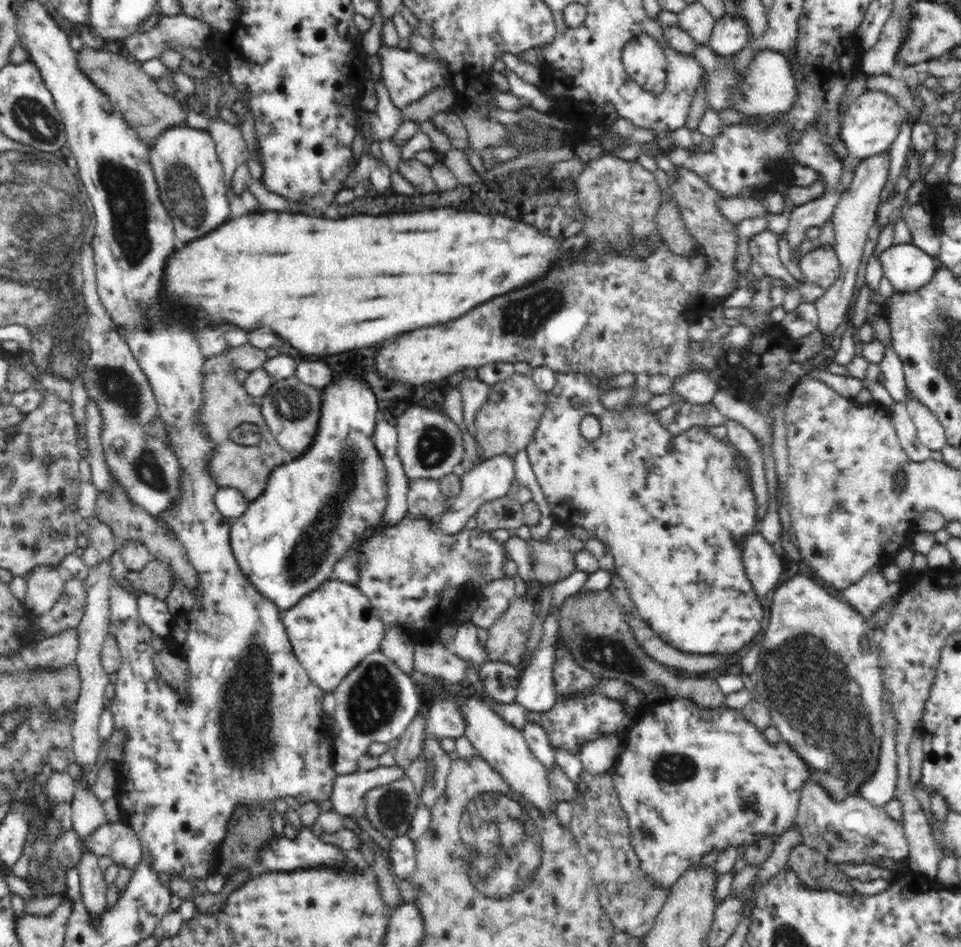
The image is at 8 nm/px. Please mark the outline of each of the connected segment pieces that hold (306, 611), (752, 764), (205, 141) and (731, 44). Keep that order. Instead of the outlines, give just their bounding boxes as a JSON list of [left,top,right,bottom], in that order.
[[283,578,386,693],[612,698,810,888],[149,126,229,242],[706,15,750,58]]

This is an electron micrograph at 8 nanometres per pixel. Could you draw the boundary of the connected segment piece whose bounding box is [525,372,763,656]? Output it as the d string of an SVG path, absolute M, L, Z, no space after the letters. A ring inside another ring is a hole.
M556 372L555 379L553 389L545 392L546 410L540 416L534 438L525 448L538 485L541 487L550 510L552 510L553 518L569 532L575 526L579 526L589 532L590 538L598 538L607 545L607 549L614 557L614 574L624 581L640 617L676 650L686 654L715 655L720 653L728 656L739 654L742 646L751 644L756 641L756 638L760 638L763 609L760 598L747 579L743 565L743 550L740 546L740 541L746 535L759 532L760 521L758 521L756 514L756 497L752 493L752 480L738 467L738 450L731 443L728 443L726 438L718 439L702 426L692 426L684 433L676 433L672 429L667 429L657 419L656 412L649 412L646 406L630 406L627 403L624 404L623 410L605 409L599 403L599 397L605 390L601 390L599 387L608 383L612 377L596 378L580 372L572 374ZM586 414L593 414L594 418L598 418L598 422L601 423L601 433L593 441L586 440L580 434L580 421Z

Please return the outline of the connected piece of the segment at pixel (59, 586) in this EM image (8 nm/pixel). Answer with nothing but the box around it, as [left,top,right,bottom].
[22,565,64,615]

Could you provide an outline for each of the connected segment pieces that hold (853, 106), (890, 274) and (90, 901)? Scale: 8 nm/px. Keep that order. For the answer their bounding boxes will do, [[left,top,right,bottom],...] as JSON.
[[840,90,905,160],[879,243,936,292],[77,852,106,919]]

